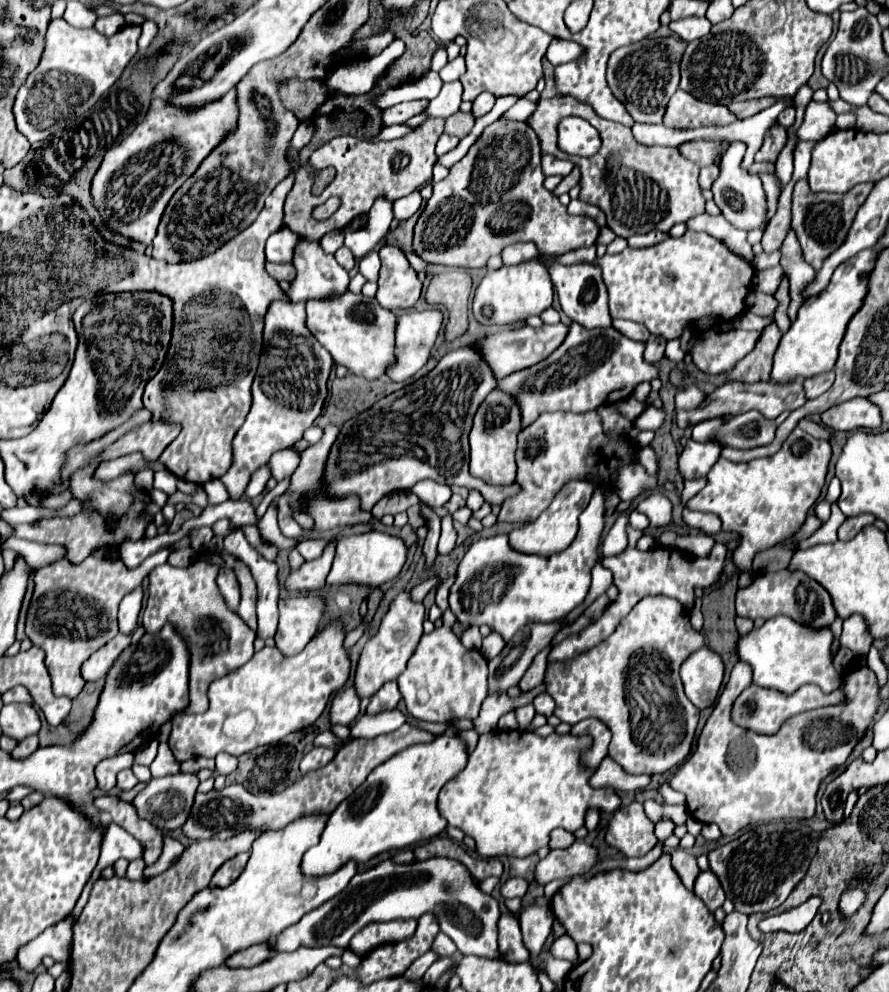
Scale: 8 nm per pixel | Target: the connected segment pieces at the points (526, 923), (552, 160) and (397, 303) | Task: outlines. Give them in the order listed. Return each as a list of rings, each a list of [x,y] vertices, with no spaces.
[[[528,905],[518,915],[520,929],[524,935],[524,945],[528,947],[530,955],[538,955],[550,935],[552,913],[550,909],[540,909],[538,905]]]
[[[542,155],[542,171],[544,175],[562,175],[566,177],[572,171],[574,163],[568,159],[558,159],[554,155]]]
[[[398,247],[380,249],[382,269],[378,279],[376,301],[386,309],[408,309],[412,307],[422,291],[422,283],[408,259]]]

